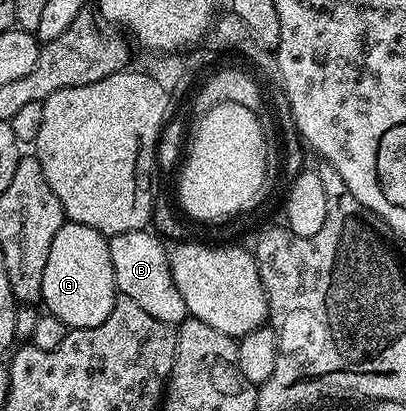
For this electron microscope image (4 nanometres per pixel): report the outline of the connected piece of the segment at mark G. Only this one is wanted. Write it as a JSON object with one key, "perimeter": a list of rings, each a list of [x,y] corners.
{"perimeter":[[[66,220],[51,239],[47,267],[43,267],[41,301],[69,329],[99,327],[115,307],[118,299],[115,271],[111,267],[109,238],[86,225]]]}

